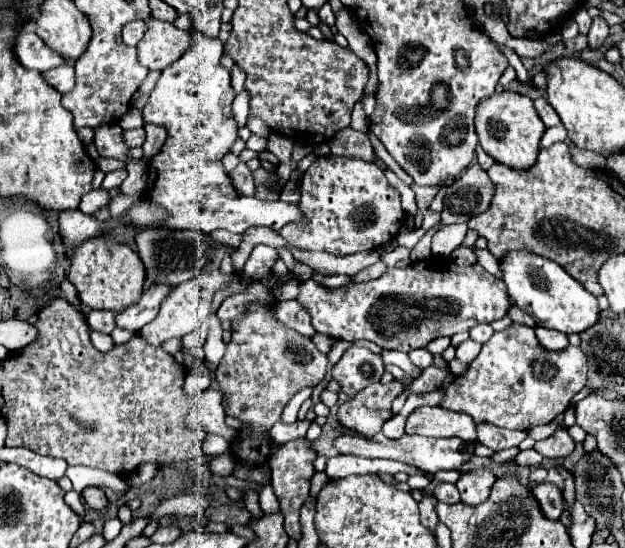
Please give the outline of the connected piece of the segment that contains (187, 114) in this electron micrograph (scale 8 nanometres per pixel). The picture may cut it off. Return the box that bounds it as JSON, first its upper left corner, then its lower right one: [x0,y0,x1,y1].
[103,33,301,245]

